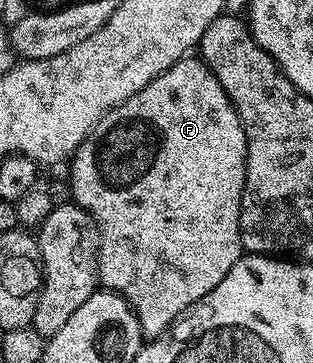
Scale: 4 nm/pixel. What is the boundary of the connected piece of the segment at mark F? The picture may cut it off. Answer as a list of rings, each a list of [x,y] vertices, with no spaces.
[[[190,54],[185,59],[175,62],[169,70],[159,74],[143,90],[131,94],[121,104],[103,114],[99,122],[89,131],[87,138],[77,147],[77,151],[71,157],[69,168],[69,192],[72,203],[78,204],[84,212],[93,217],[96,235],[99,237],[97,245],[97,279],[102,289],[117,292],[131,305],[134,314],[139,318],[139,326],[144,335],[156,338],[165,335],[173,327],[175,321],[184,316],[195,304],[201,303],[223,278],[227,278],[227,270],[235,266],[235,262],[241,259],[243,249],[241,247],[241,195],[245,185],[245,163],[247,162],[247,138],[241,125],[239,114],[231,102],[231,98],[219,86],[219,78],[211,74],[211,70],[205,65],[204,60]]]

